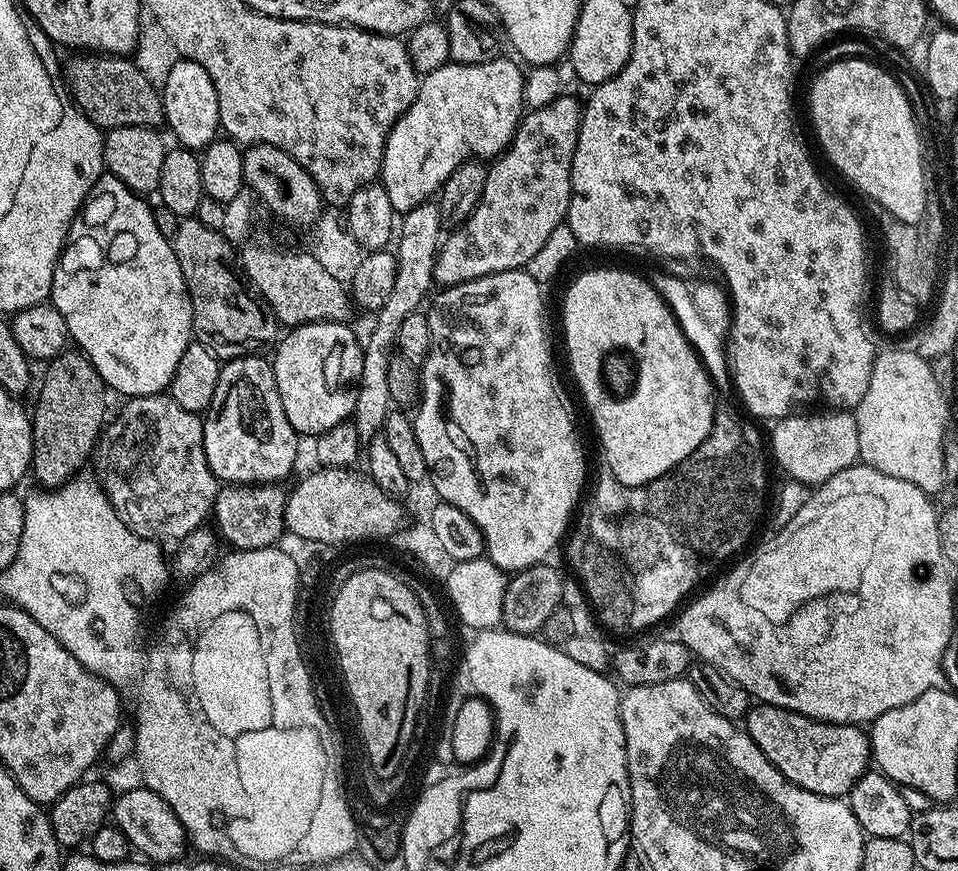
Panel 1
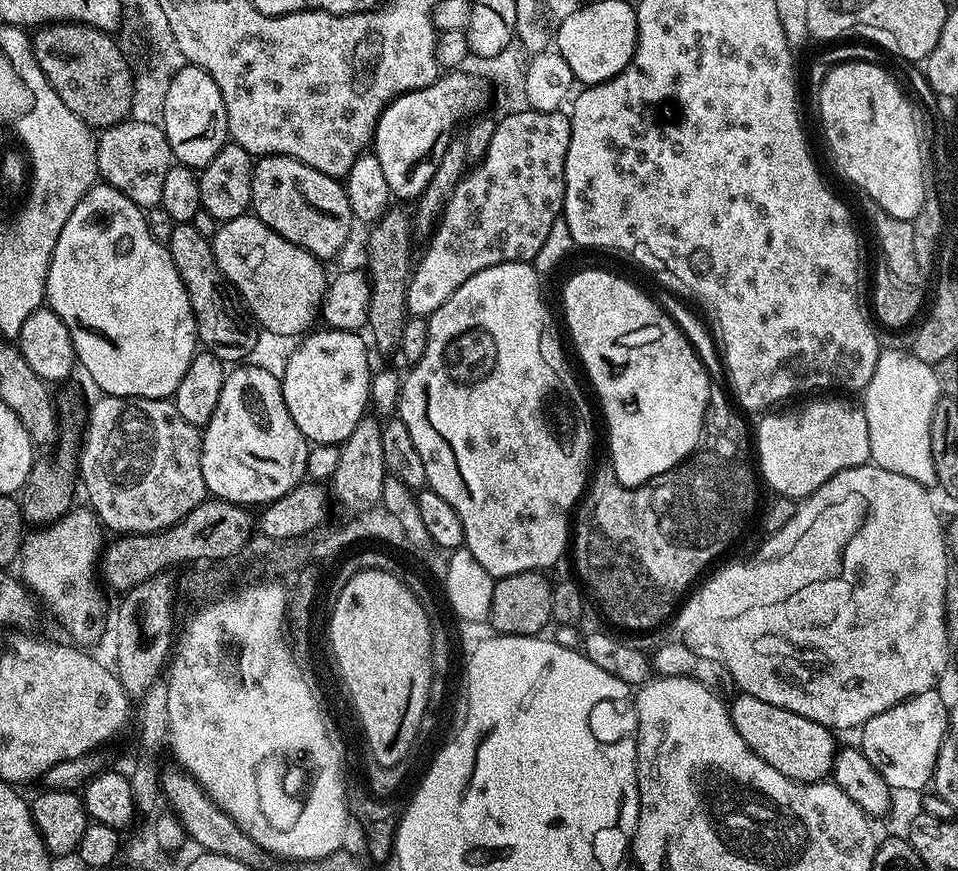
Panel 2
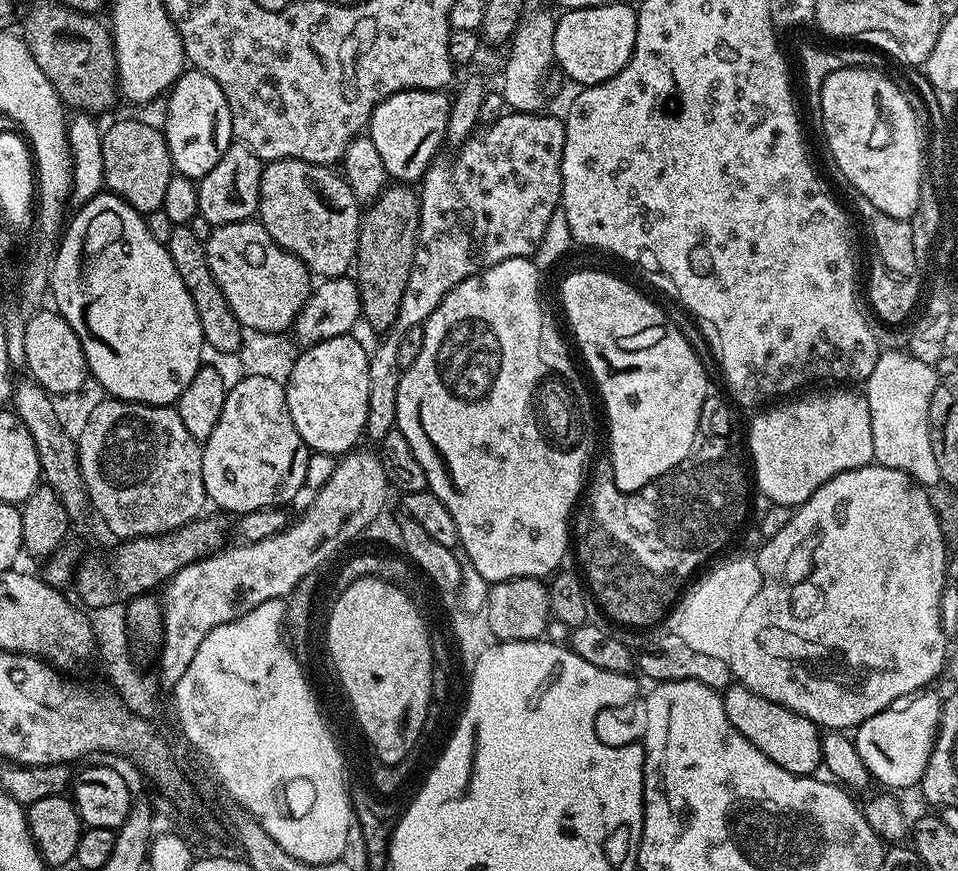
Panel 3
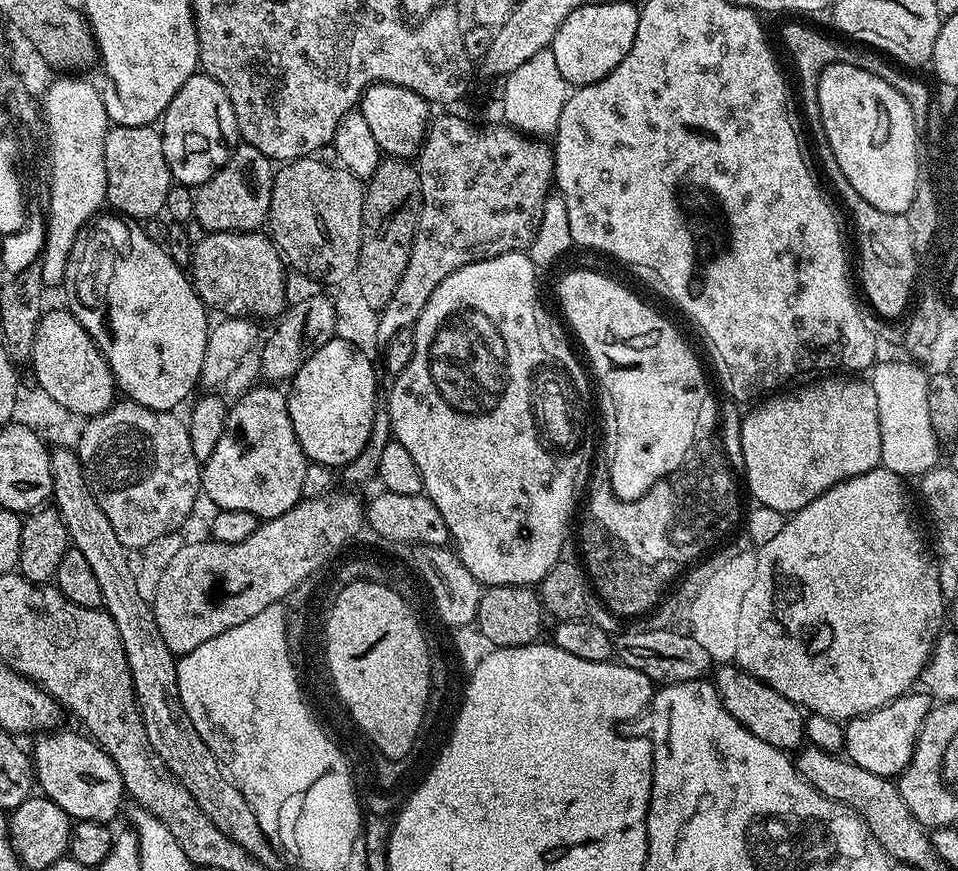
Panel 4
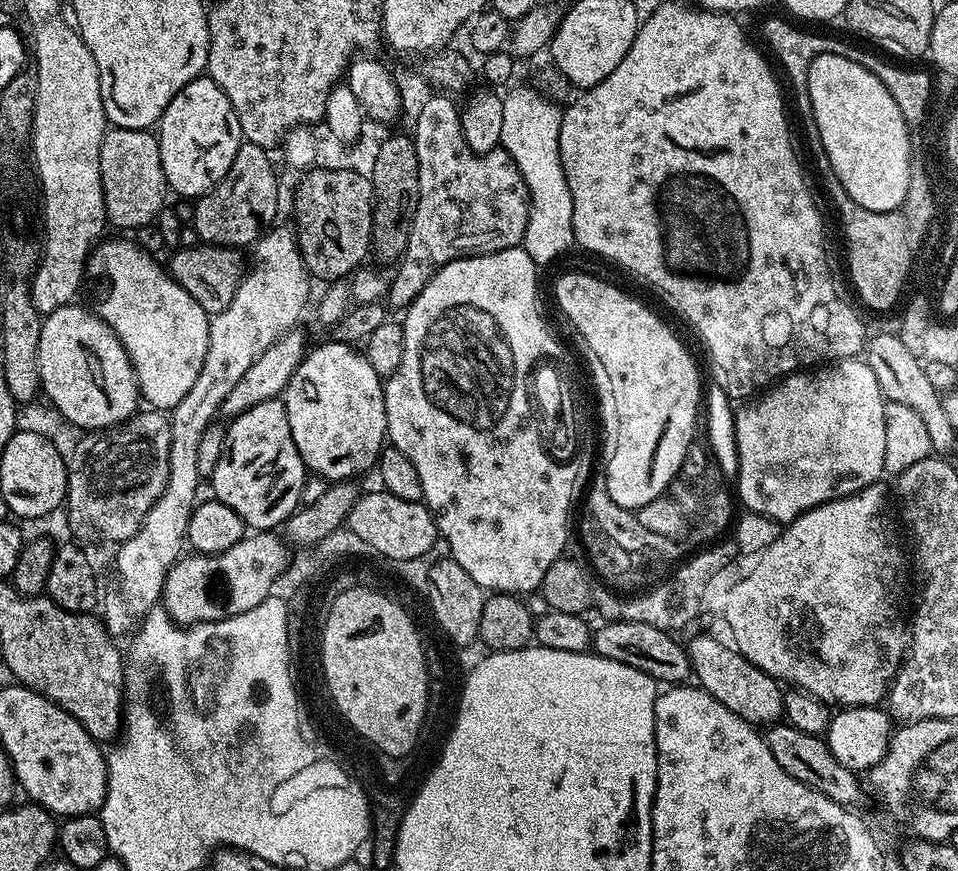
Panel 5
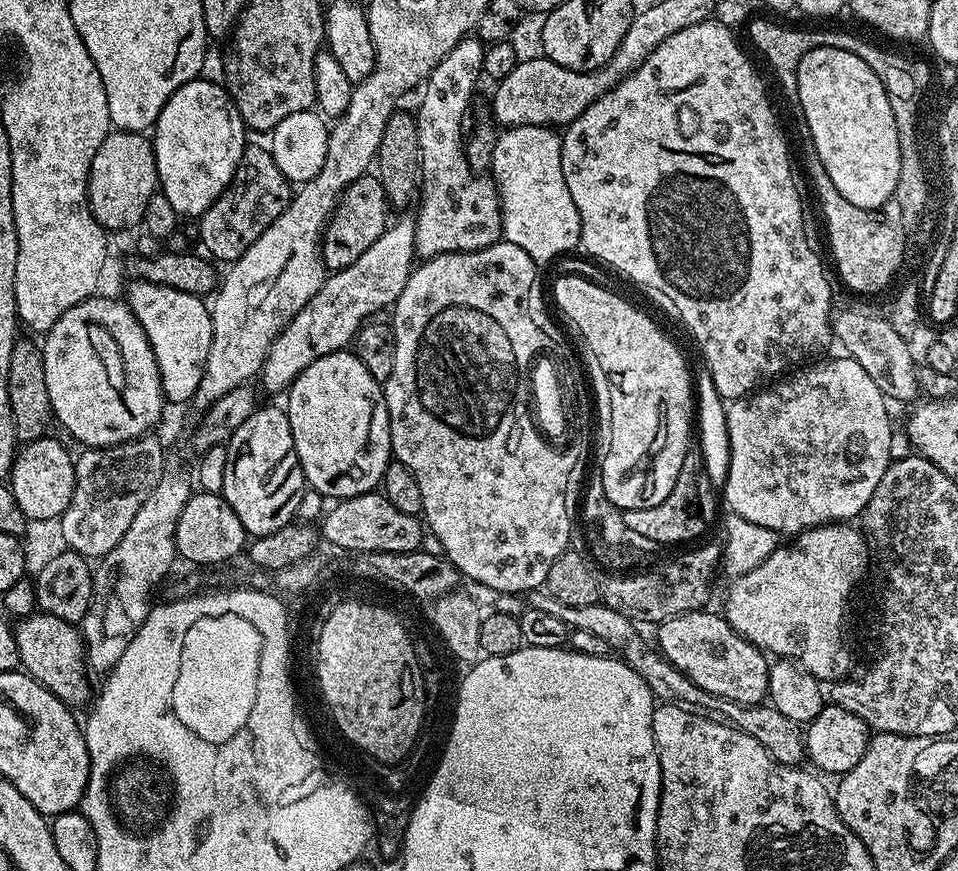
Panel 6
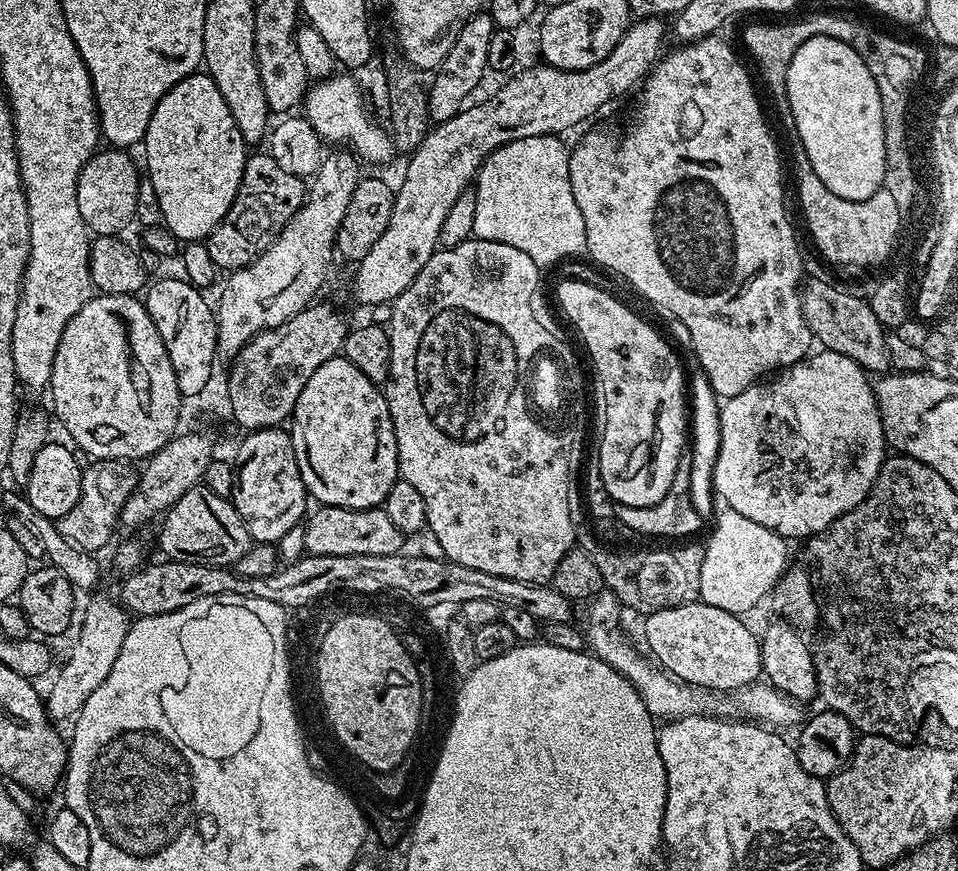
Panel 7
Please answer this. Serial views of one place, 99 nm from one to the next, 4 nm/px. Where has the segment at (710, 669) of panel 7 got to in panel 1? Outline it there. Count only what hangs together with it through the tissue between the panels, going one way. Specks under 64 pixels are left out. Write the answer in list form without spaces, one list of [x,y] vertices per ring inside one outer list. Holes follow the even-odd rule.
[[[757,703],[746,717],[748,736],[790,782],[819,796],[847,797],[870,768],[870,740],[863,727],[812,720],[773,704]]]

